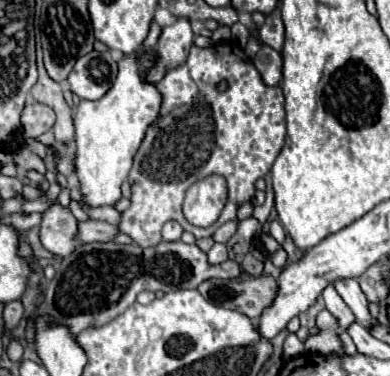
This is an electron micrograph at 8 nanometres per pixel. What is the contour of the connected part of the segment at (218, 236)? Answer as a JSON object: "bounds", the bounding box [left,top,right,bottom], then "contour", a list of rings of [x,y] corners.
{"bounds":[212,220,238,244],"contour":[[[238,220],[229,221],[217,229],[212,236],[212,239],[215,242],[226,244],[227,241],[229,241],[229,239],[234,235],[235,231],[237,231],[237,228]]]}

